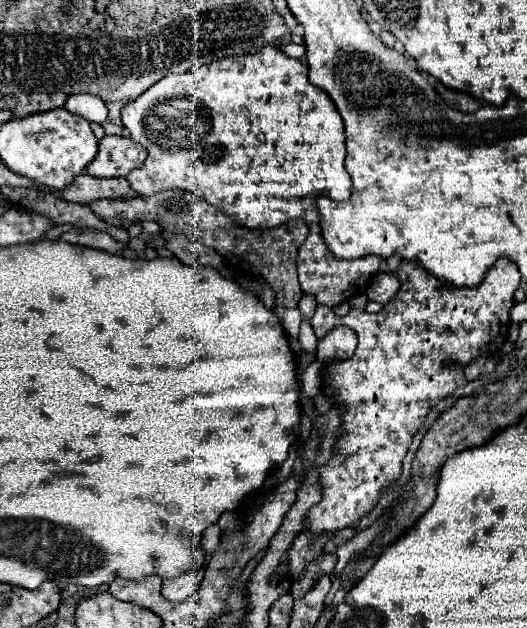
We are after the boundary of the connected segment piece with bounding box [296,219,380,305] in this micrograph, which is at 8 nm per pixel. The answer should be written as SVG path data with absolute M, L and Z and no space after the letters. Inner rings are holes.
M318 219L312 221L308 227L310 227L308 245L301 245L296 261L302 291L314 295L320 305L338 305L342 301L348 301L348 299L364 293L368 289L368 279L372 275L376 275L376 271L380 267L380 257L368 255L368 257L352 259L352 261L342 261L342 259L338 261L336 257L330 255L330 251L326 249L326 245L322 241Z

